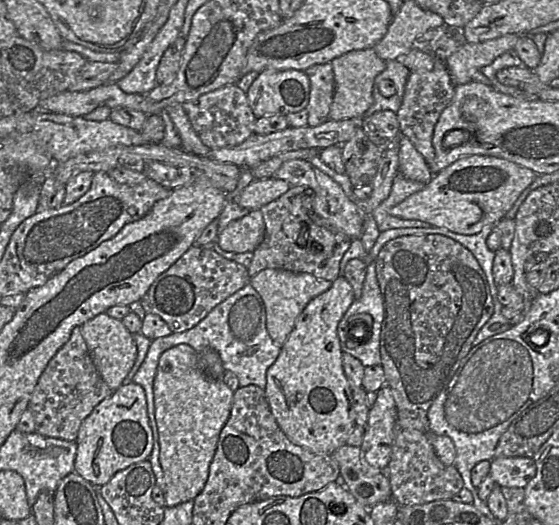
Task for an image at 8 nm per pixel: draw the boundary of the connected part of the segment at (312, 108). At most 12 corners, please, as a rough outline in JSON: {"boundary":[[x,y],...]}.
{"boundary":[[331,63],[305,72],[307,125],[329,120],[335,89]]}

